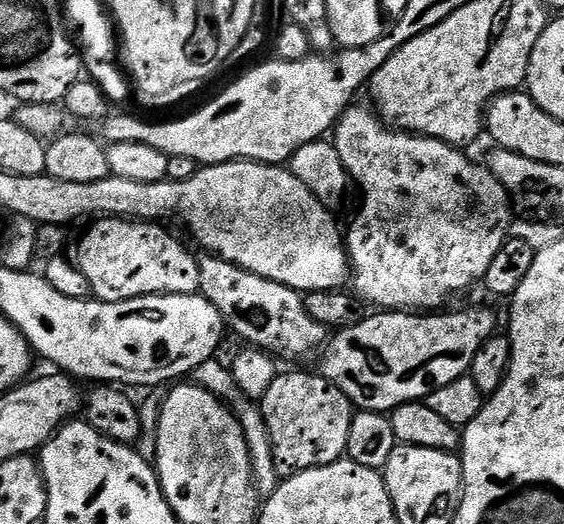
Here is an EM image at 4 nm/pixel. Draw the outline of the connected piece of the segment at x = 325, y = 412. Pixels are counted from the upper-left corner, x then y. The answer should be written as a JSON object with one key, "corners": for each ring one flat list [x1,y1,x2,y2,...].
{"corners":[[307,371,276,374,261,400,265,425,269,425,269,441,273,441,273,457,283,473,336,463,347,453,352,401,322,374,314,374]]}

